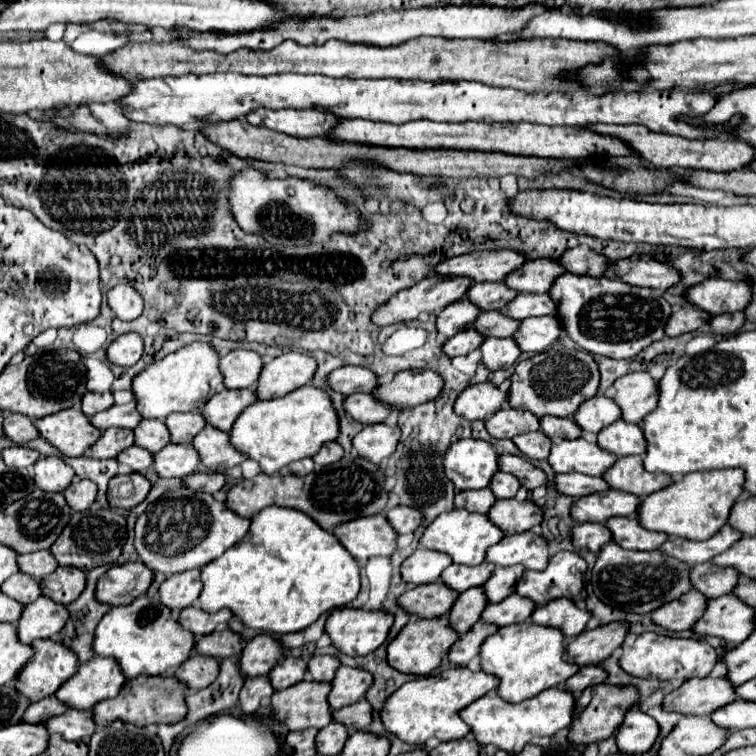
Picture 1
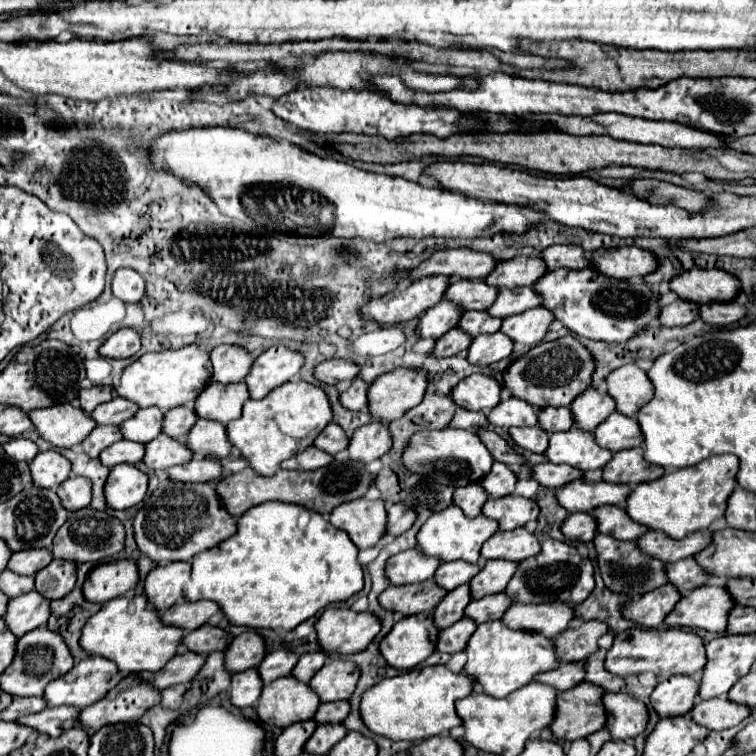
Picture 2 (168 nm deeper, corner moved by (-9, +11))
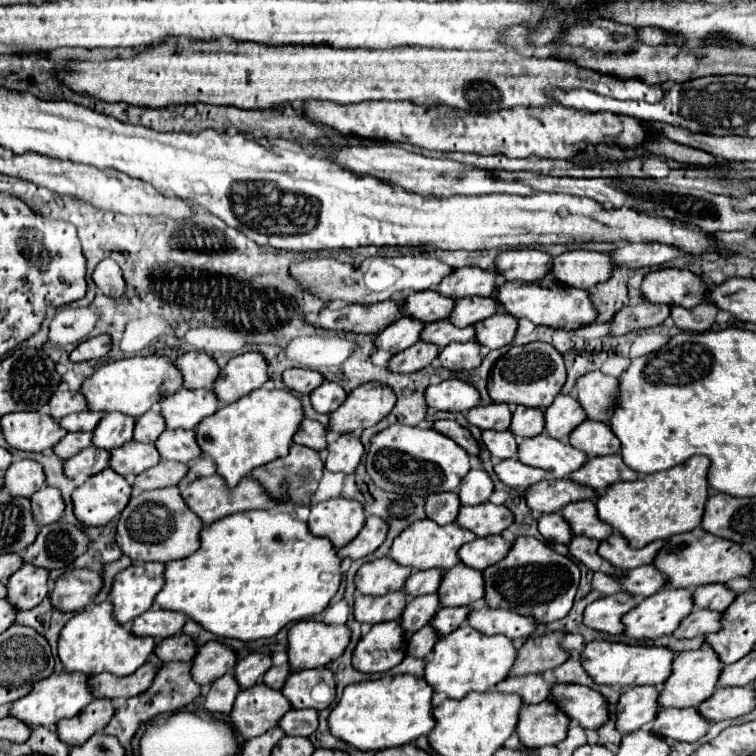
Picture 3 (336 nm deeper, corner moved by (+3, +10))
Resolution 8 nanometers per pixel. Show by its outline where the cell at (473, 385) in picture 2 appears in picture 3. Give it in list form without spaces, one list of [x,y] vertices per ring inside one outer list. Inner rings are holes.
[[[450,378],[442,380],[438,384],[430,384],[426,394],[426,404],[432,410],[444,410],[444,412],[462,412],[474,408],[480,402],[480,394],[470,382]]]

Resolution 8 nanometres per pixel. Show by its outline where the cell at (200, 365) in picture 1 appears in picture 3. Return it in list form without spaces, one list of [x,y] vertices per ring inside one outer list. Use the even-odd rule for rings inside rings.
[[[134,356],[100,366],[88,380],[84,380],[80,392],[84,392],[90,412],[122,412],[138,418],[152,410],[160,396],[174,394],[180,388],[182,378],[172,360],[164,356]]]

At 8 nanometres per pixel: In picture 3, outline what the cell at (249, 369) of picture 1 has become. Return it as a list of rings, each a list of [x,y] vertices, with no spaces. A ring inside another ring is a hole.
[[[186,352],[182,356],[178,356],[174,360],[174,364],[178,366],[178,370],[182,372],[182,380],[184,380],[184,388],[212,388],[212,382],[218,378],[220,374],[220,366],[214,362],[214,358],[210,358],[204,352]]]

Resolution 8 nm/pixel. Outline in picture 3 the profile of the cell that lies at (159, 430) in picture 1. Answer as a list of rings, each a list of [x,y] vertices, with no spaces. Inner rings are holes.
[[[104,414],[104,418],[98,422],[96,430],[94,430],[94,438],[92,444],[96,448],[104,448],[104,450],[112,450],[116,446],[122,446],[124,442],[132,440],[132,430],[134,430],[134,422],[130,416],[124,414]]]

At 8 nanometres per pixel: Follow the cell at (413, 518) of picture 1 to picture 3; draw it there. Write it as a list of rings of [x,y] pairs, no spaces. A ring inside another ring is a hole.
[[[370,516],[366,520],[364,528],[360,530],[360,534],[348,546],[342,546],[338,550],[338,556],[340,558],[352,558],[352,560],[364,558],[364,556],[372,554],[384,542],[386,532],[388,532],[388,524],[378,516]]]

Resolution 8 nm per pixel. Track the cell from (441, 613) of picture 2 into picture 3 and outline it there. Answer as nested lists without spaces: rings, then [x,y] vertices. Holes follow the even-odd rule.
[[[436,594],[418,596],[418,598],[410,600],[408,606],[404,608],[404,614],[400,618],[400,626],[404,626],[404,632],[410,636],[416,630],[420,630],[422,626],[426,626],[438,610],[440,610],[440,602],[438,602]]]

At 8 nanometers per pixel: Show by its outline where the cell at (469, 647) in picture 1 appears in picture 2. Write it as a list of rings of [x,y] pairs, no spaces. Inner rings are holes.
[[[464,617],[460,619],[458,623],[454,623],[452,627],[440,631],[440,637],[438,637],[438,651],[442,653],[460,653],[466,649],[468,645],[468,637],[472,637],[472,633],[476,631],[476,621]]]

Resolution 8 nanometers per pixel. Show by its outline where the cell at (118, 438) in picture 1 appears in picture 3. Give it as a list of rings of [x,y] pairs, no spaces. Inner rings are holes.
[[[70,432],[54,446],[54,454],[58,458],[70,458],[90,444],[92,444],[92,432]]]

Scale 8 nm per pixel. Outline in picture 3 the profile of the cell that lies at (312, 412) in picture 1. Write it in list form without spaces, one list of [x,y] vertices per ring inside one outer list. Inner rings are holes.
[[[258,388],[242,396],[238,402],[222,406],[212,418],[204,418],[204,422],[196,426],[196,442],[200,450],[214,460],[216,474],[224,478],[228,488],[234,488],[254,468],[288,454],[292,436],[302,418],[300,400],[288,390]]]

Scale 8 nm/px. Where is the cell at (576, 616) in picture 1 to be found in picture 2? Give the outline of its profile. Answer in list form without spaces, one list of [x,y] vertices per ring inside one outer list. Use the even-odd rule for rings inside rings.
[[[564,601],[540,603],[540,605],[512,605],[502,621],[512,629],[536,631],[546,637],[558,637],[568,629],[570,621],[576,617],[572,605],[564,605]]]

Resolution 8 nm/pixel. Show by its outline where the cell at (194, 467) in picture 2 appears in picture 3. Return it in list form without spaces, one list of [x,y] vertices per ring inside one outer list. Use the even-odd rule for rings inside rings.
[[[160,462],[154,468],[146,470],[144,474],[138,474],[134,478],[134,488],[138,490],[156,490],[166,486],[176,486],[188,472],[186,464],[180,462]]]

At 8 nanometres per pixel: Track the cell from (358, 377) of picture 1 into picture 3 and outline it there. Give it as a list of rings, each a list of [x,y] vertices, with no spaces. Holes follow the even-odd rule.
[[[290,368],[290,370],[284,370],[282,380],[288,390],[300,392],[300,394],[310,394],[314,388],[318,388],[324,382],[324,376],[320,372],[308,370],[308,368]]]

